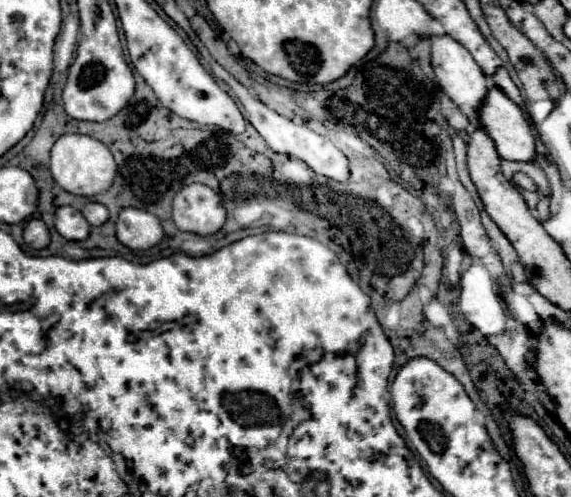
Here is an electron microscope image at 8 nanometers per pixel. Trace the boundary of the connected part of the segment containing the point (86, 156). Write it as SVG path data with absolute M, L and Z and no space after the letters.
M77 133L61 135L55 141L55 145L51 149L49 169L61 189L65 189L73 195L83 195L83 197L93 197L101 191L107 191L117 173L117 165L113 161L113 155L107 149L107 145L103 145L101 141L97 141L89 135L77 135Z

